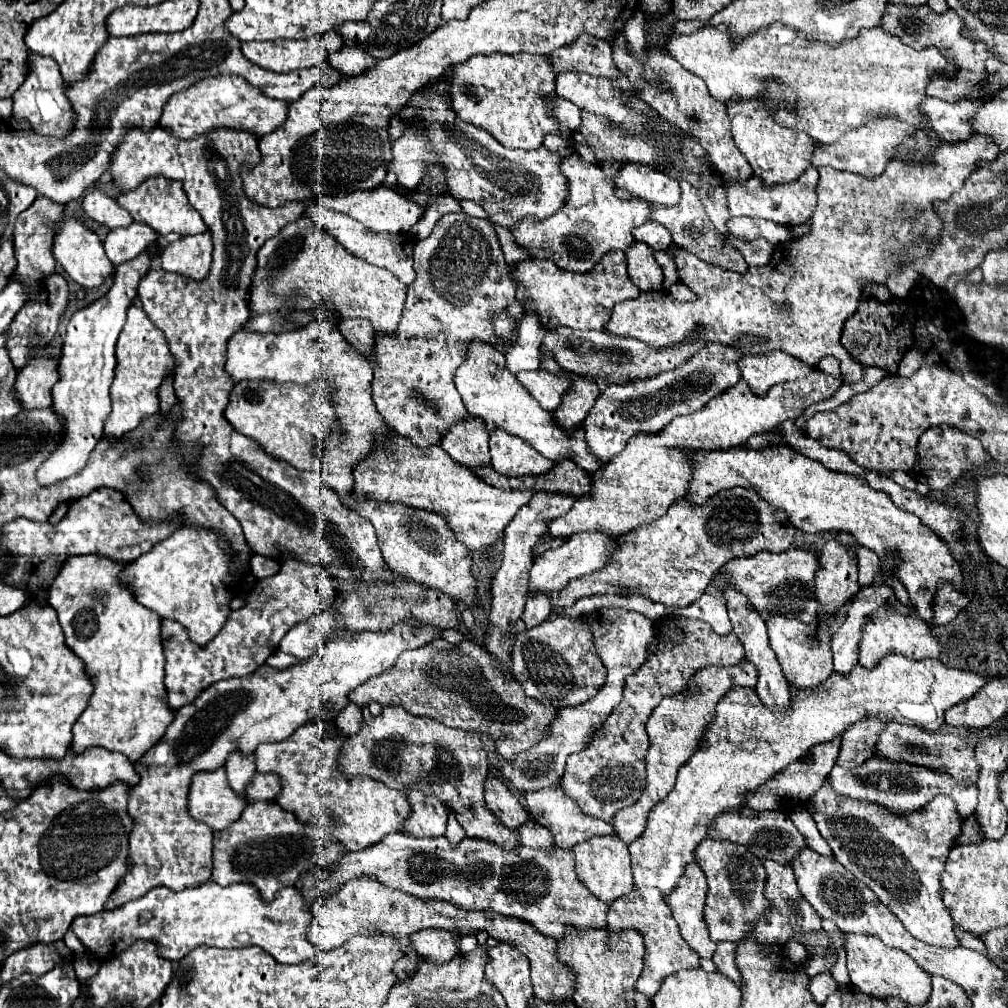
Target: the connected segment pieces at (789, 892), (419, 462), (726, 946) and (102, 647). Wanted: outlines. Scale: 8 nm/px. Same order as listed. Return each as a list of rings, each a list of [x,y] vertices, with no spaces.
[[[765,861],[765,871],[767,871],[767,881],[765,881],[765,897],[769,901],[767,913],[755,923],[755,939],[759,943],[769,943],[769,945],[785,945],[787,939],[795,937],[797,933],[819,933],[821,929],[821,917],[817,911],[801,897],[801,891],[797,889],[797,879],[795,873],[789,865],[779,865],[775,861]]]
[[[393,429],[389,431],[389,445],[379,445],[353,467],[355,495],[435,511],[447,519],[457,539],[471,551],[479,551],[501,539],[505,525],[509,525],[519,507],[533,499],[533,491],[529,489],[499,489],[485,483],[471,469],[453,461],[441,443],[435,443],[429,449],[419,449],[403,435],[393,433]]]
[[[717,943],[717,951],[713,953],[713,963],[717,965],[717,971],[727,975],[731,981],[739,983],[741,975],[735,965],[735,945],[733,943]]]
[[[97,555],[67,557],[51,583],[47,599],[59,615],[65,643],[85,661],[95,687],[87,709],[73,725],[71,745],[75,753],[99,745],[123,753],[135,763],[165,735],[173,711],[165,705],[161,617],[143,607],[129,585],[121,581],[127,565]]]

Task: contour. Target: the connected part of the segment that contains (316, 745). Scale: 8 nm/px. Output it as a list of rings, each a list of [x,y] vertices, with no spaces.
[[[309,721],[283,741],[261,743],[255,749],[255,757],[259,773],[279,775],[281,791],[273,799],[277,805],[293,813],[299,823],[307,823],[317,831],[327,829],[347,851],[361,851],[381,841],[387,833],[401,831],[409,815],[409,803],[405,793],[389,789],[367,775],[345,777],[337,769],[345,739],[339,729],[325,731],[317,721]]]

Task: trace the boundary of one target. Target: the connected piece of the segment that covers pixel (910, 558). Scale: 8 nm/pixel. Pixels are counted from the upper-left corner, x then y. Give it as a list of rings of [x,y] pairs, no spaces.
[[[773,445],[773,447],[765,447],[765,449],[757,449],[757,451],[737,447],[737,449],[729,449],[729,451],[699,453],[699,455],[695,455],[695,465],[693,467],[695,467],[695,473],[693,473],[693,479],[689,483],[689,493],[685,495],[693,503],[705,503],[711,495],[715,495],[721,489],[757,487],[757,493],[765,501],[773,503],[777,509],[783,509],[789,515],[791,525],[795,525],[797,529],[803,529],[803,531],[809,531],[809,533],[843,531],[843,533],[853,535],[859,545],[865,545],[867,549],[873,549],[879,557],[889,557],[893,553],[893,557],[897,561],[901,561],[895,567],[895,573],[897,573],[899,581],[903,581],[903,585],[907,587],[907,591],[911,595],[911,601],[917,607],[917,615],[927,625],[931,625],[931,621],[933,621],[933,599],[935,599],[939,583],[951,583],[959,591],[965,589],[961,565],[949,553],[947,543],[931,527],[923,525],[917,515],[897,507],[887,493],[871,489],[869,483],[861,477],[841,473],[841,471],[831,471],[825,465],[821,465],[821,461],[813,461],[813,459],[797,453],[797,449],[793,449],[789,445]]]

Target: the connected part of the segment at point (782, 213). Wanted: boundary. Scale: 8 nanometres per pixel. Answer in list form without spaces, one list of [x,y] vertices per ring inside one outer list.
[[[711,167],[713,171],[713,177],[717,181],[717,185],[721,185],[727,193],[727,203],[729,203],[729,213],[733,217],[763,217],[763,219],[771,219],[779,225],[797,225],[797,223],[805,223],[811,215],[813,215],[813,209],[817,205],[817,169],[815,167],[809,167],[799,179],[791,181],[791,183],[783,183],[783,185],[775,185],[775,187],[769,187],[769,189],[763,189],[763,185],[759,187],[759,179],[753,175],[751,179],[747,181],[723,181],[723,177],[717,173],[715,167]]]

